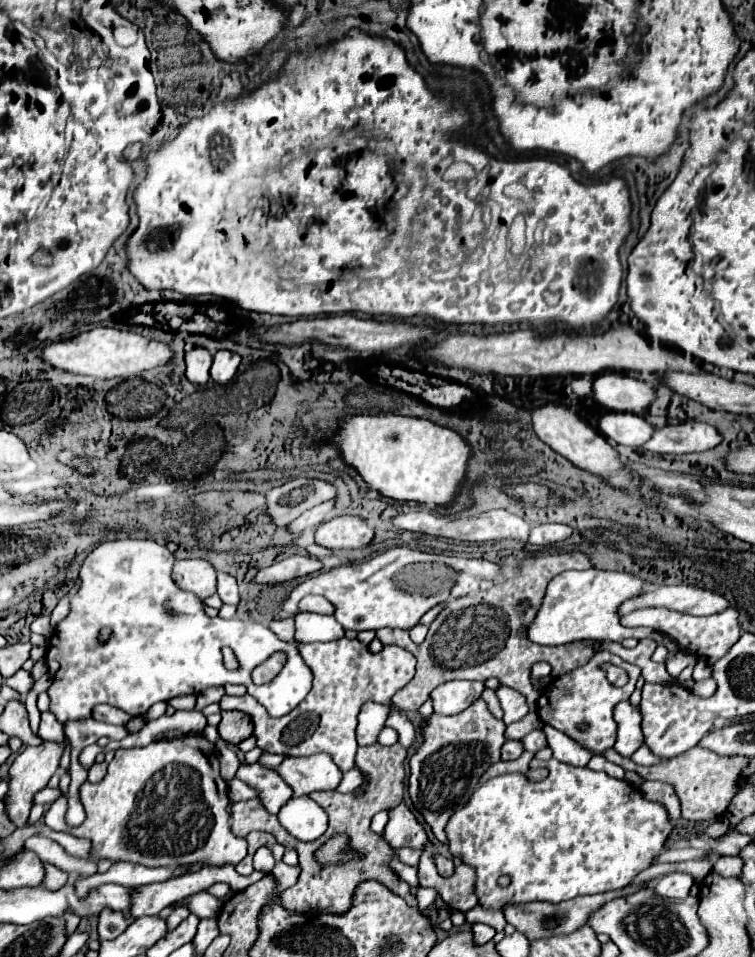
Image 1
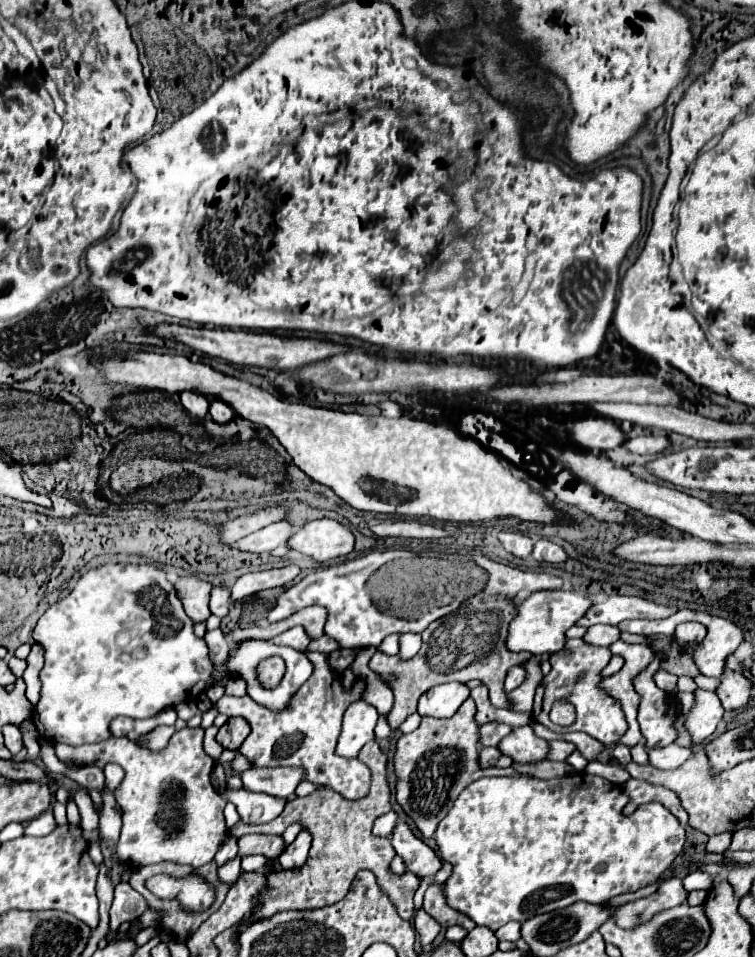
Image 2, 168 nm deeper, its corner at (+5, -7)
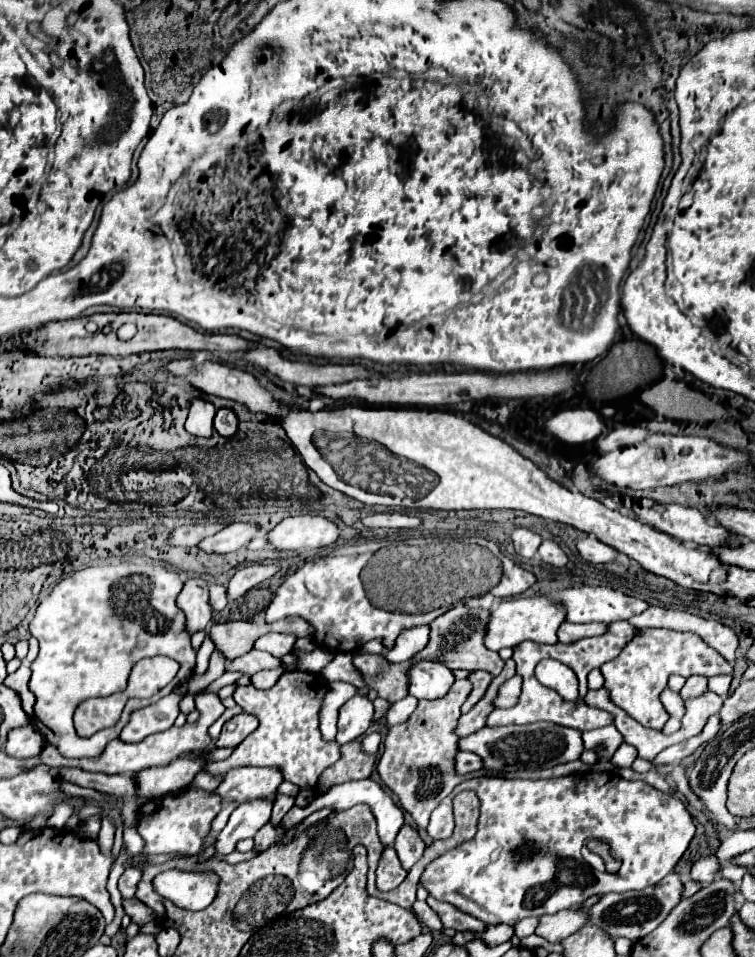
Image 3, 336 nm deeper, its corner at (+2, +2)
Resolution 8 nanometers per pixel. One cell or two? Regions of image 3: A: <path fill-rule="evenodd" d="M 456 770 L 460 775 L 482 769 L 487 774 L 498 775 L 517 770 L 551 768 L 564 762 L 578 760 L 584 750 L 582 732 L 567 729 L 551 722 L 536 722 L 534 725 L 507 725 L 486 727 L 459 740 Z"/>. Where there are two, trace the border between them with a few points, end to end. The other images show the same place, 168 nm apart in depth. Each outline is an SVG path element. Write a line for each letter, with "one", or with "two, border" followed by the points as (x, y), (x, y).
A: two, border (460, 751), (467, 749), (476, 753), (482, 759), (483, 768)

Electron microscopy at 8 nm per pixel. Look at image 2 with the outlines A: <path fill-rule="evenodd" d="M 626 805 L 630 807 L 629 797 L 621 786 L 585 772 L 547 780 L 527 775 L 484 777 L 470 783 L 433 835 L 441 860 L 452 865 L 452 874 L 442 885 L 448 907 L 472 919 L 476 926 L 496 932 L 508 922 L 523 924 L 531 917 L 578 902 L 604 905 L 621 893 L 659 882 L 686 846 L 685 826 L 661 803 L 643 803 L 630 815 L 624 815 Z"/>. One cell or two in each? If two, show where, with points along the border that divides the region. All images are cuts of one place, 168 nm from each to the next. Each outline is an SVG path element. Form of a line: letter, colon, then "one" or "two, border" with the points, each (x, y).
A: one

